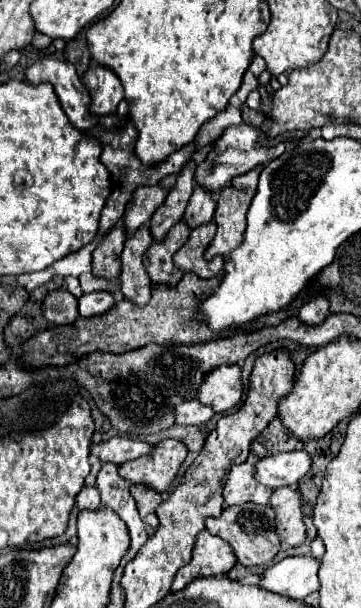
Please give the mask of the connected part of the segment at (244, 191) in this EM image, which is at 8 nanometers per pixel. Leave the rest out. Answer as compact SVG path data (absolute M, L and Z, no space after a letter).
M261 166L233 178L229 188L223 188L219 192L215 208L217 234L205 252L207 260L215 256L227 256L233 248L237 248L237 244L241 244L245 232L245 216L257 190L259 174Z

